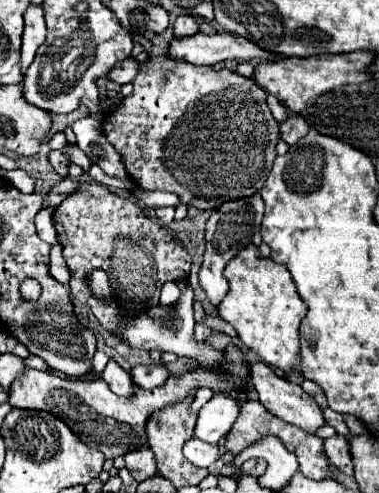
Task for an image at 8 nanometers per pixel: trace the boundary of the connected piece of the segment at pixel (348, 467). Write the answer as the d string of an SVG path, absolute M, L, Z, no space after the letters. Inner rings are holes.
M333 435L325 439L323 449L333 467L337 467L345 475L353 475L353 461L351 461L351 453L343 435Z

